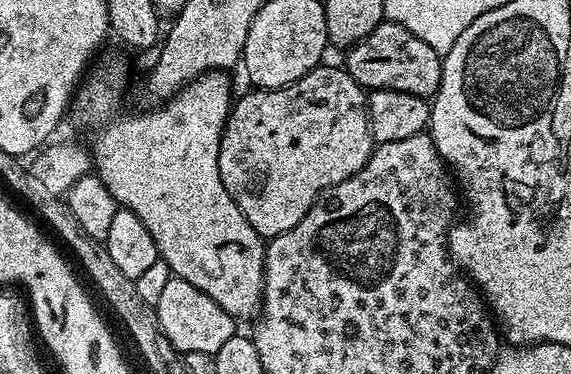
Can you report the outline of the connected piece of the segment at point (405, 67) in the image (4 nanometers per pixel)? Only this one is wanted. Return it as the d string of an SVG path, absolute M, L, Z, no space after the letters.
M383 21L363 41L344 52L344 70L349 72L362 89L382 91L391 89L399 93L411 93L421 99L429 99L437 94L441 80L442 56L437 54L427 41L419 41L415 33L403 29L403 25Z

